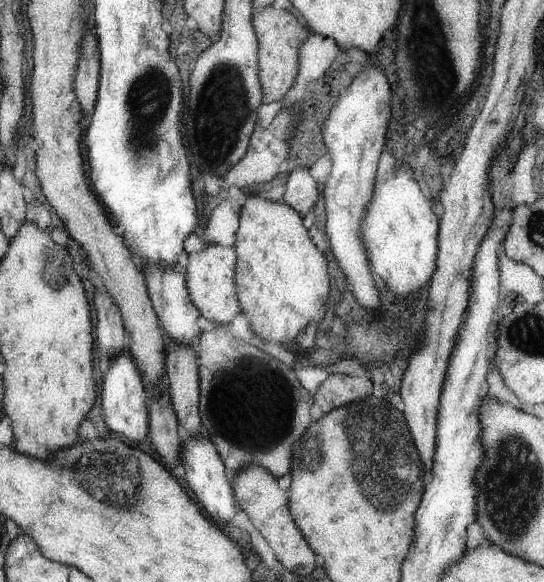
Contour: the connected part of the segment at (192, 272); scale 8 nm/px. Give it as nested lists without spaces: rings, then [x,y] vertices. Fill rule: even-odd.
[[[212,246],[191,252],[189,254],[187,270],[187,287],[191,292],[191,300],[200,314],[216,324],[228,325],[241,314],[238,289],[234,284],[234,266],[236,266],[236,253],[234,247]]]

